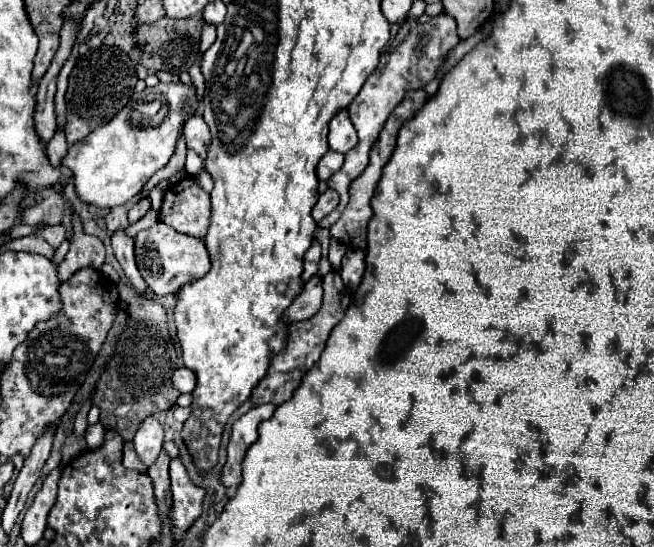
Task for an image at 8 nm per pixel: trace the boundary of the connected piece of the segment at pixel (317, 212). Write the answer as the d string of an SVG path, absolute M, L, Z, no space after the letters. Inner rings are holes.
M327 189L327 191L319 197L317 205L313 207L313 219L315 219L315 221L321 221L325 215L329 215L329 213L337 207L337 203L339 203L339 195L337 195L335 191Z

